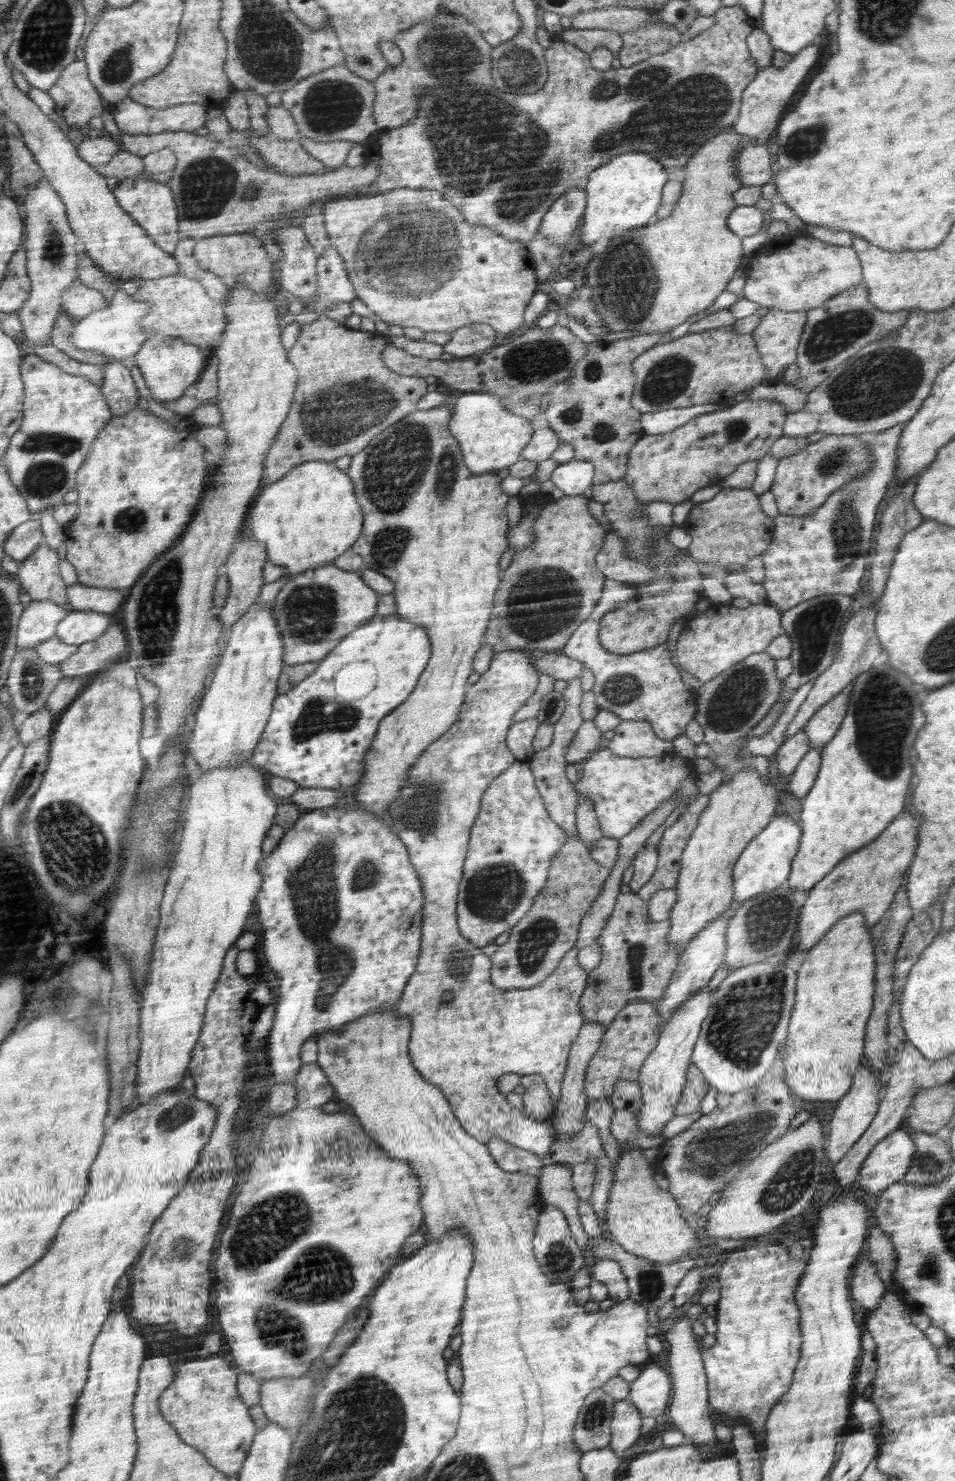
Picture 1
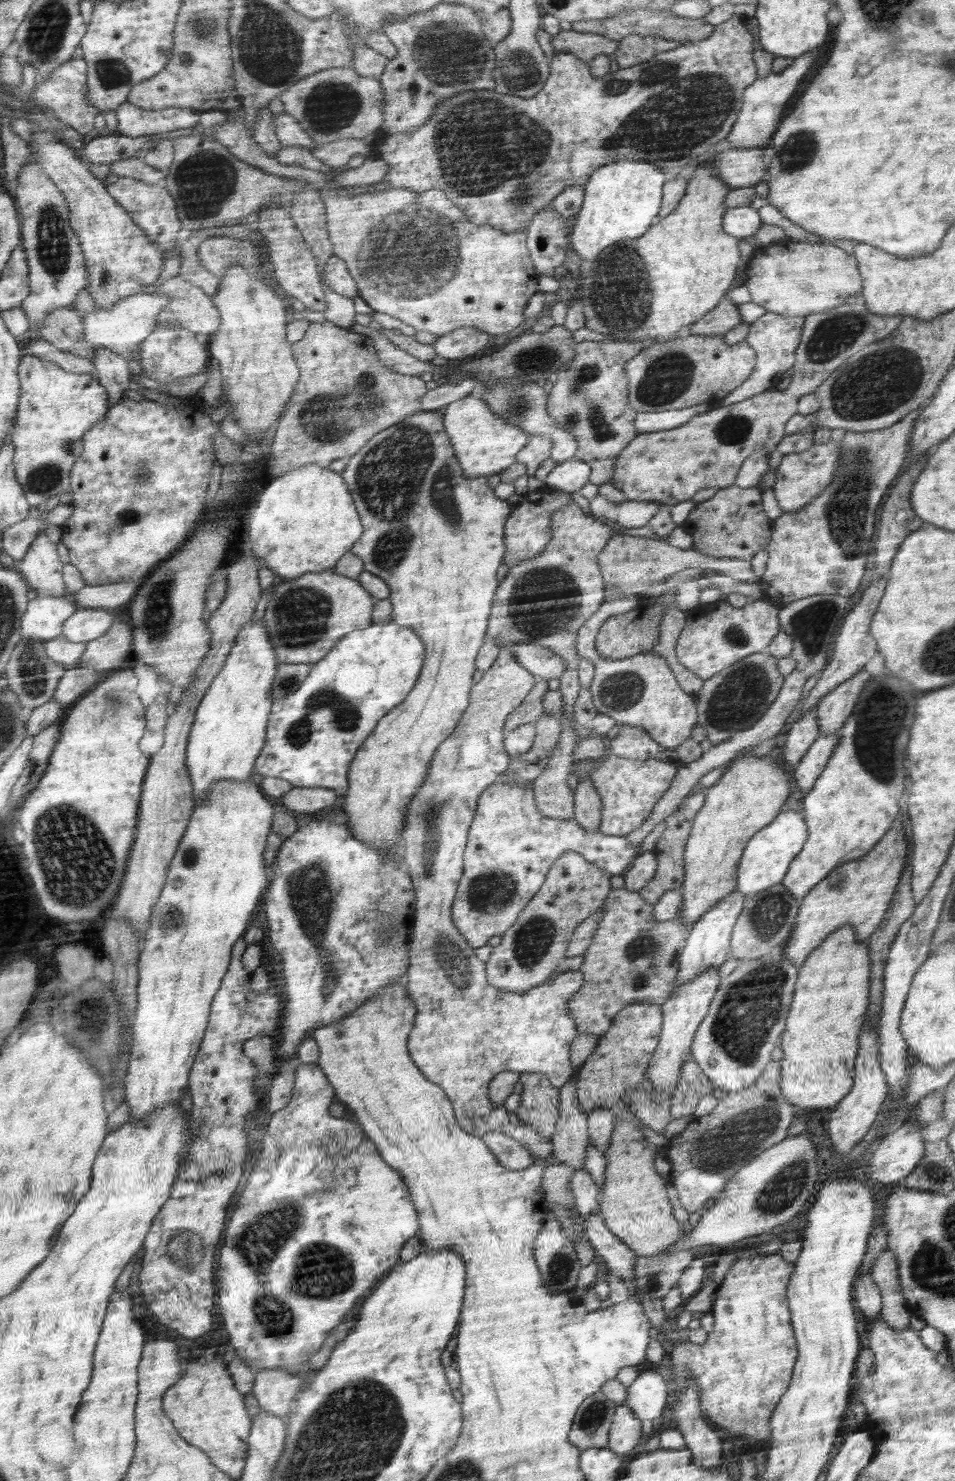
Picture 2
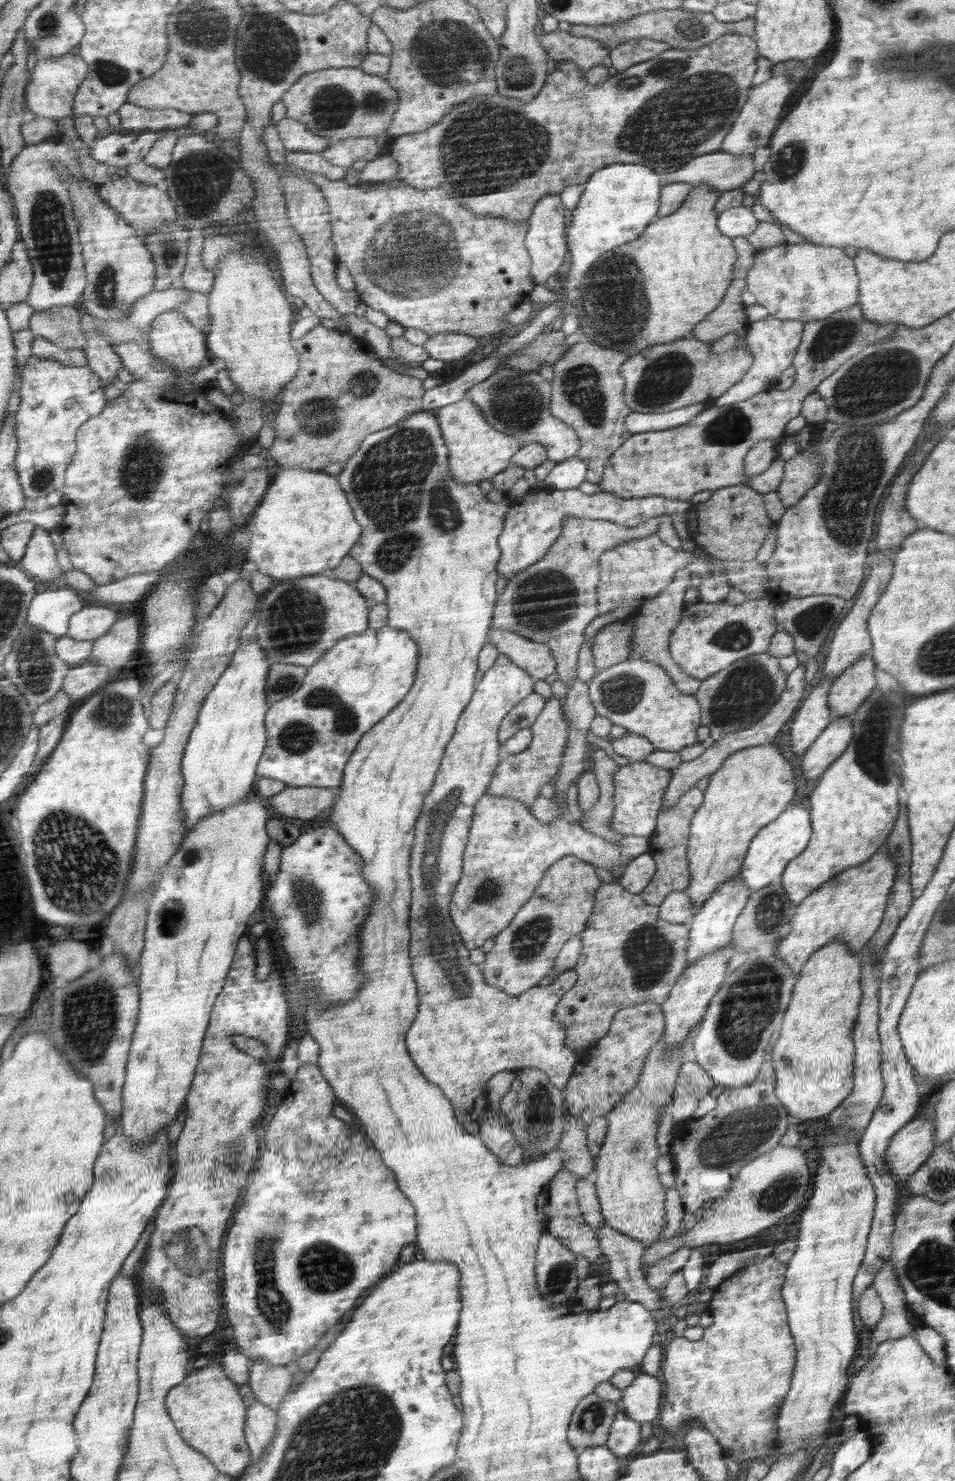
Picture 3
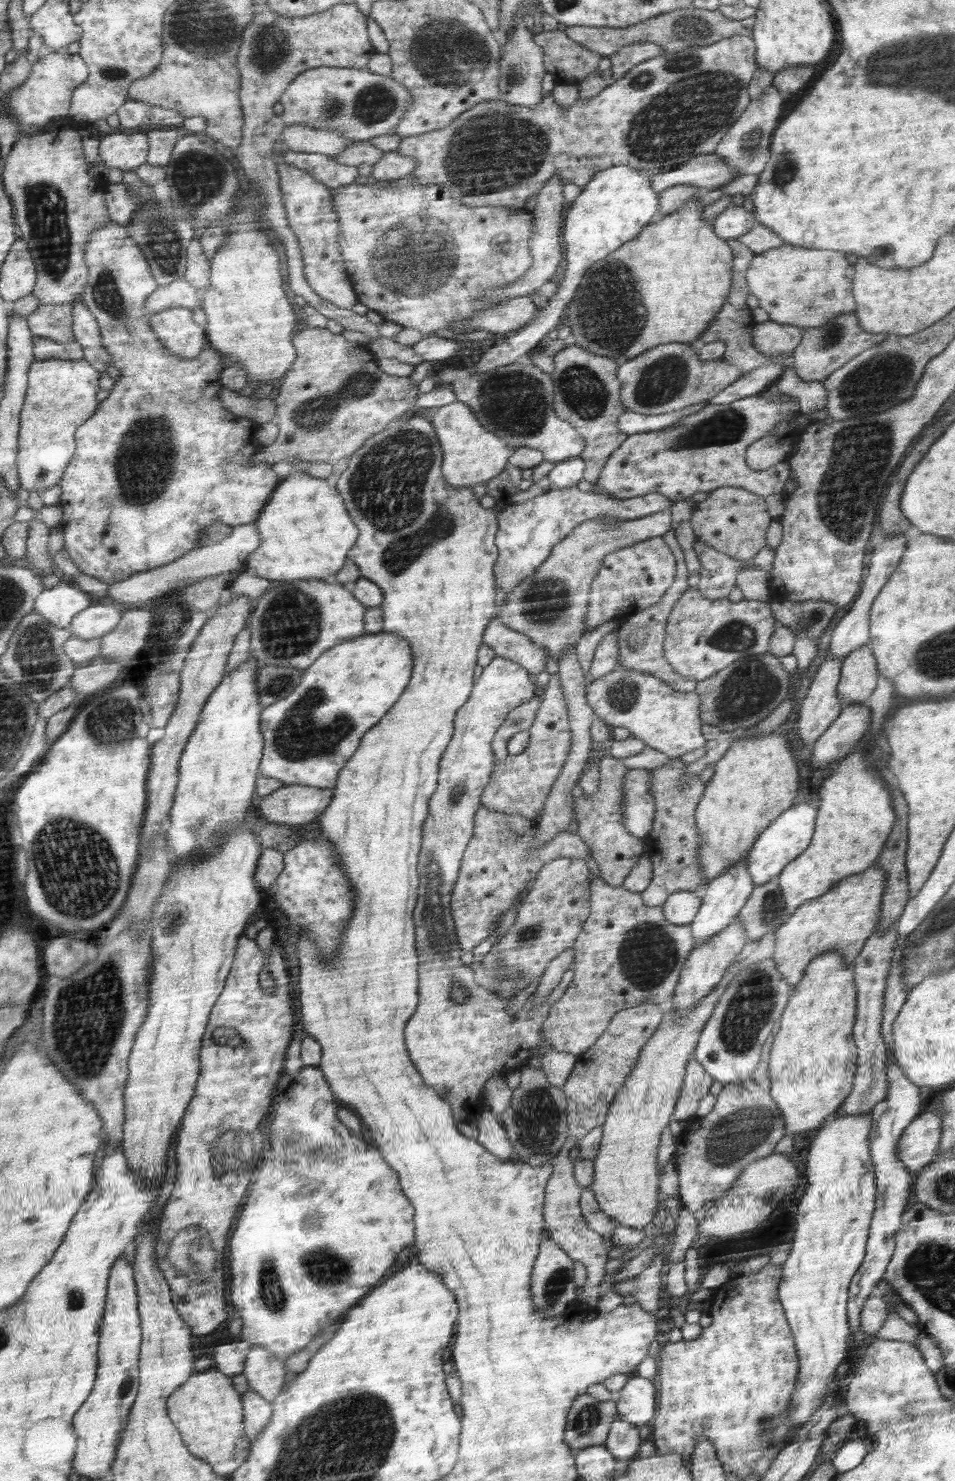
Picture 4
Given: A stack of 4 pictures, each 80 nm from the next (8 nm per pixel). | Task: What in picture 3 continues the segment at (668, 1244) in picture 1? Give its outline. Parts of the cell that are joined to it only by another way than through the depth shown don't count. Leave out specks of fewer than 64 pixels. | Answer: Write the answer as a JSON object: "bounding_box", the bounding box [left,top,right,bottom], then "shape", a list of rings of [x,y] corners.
{"bounding_box":[592,1023,699,1248],"shape":[[[699,1023],[692,1028],[687,1039],[676,1045],[671,1051],[669,1044],[665,1043],[663,1035],[659,1038],[660,1044],[652,1050],[652,1056],[648,1057],[648,1064],[644,1064],[644,1072],[640,1071],[640,1082],[620,1099],[611,1110],[612,1116],[608,1119],[608,1130],[603,1146],[597,1155],[597,1163],[592,1172],[596,1192],[599,1197],[601,1214],[605,1225],[618,1232],[622,1232],[628,1238],[634,1238],[642,1244],[642,1248],[650,1248],[658,1244],[658,1234],[665,1227],[664,1220],[664,1188],[658,1182],[656,1172],[656,1160],[661,1156],[656,1144],[656,1134],[659,1134],[658,1118],[660,1110],[673,1099],[676,1081],[679,1077],[681,1058],[684,1054],[684,1046],[692,1044],[699,1034]]]}

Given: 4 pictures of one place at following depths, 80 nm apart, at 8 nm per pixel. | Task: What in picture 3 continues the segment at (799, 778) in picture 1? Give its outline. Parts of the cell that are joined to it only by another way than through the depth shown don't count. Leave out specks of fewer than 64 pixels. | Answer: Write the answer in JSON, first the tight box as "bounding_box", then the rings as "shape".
{"bounding_box":[800,716,852,780],"shape":[[[841,716],[830,721],[818,739],[808,747],[800,763],[806,780],[819,778],[823,772],[844,754],[852,739],[852,718]]]}

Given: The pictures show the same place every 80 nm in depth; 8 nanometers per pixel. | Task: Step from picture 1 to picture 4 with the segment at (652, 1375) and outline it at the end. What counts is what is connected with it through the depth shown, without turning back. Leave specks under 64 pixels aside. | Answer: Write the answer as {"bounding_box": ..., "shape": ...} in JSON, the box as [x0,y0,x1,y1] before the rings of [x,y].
{"bounding_box":[614,1377,656,1426],"shape":[[[630,1377],[614,1401],[617,1416],[624,1422],[642,1426],[655,1418],[656,1388],[647,1377]]]}

